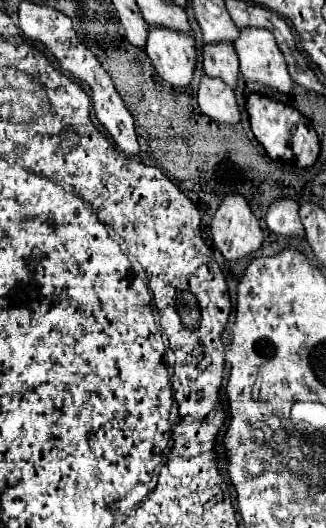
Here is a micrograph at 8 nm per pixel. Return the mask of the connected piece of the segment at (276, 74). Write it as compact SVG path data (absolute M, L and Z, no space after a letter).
M242 31L234 47L240 57L240 73L244 79L280 93L292 91L294 83L284 67L284 57L268 31Z

